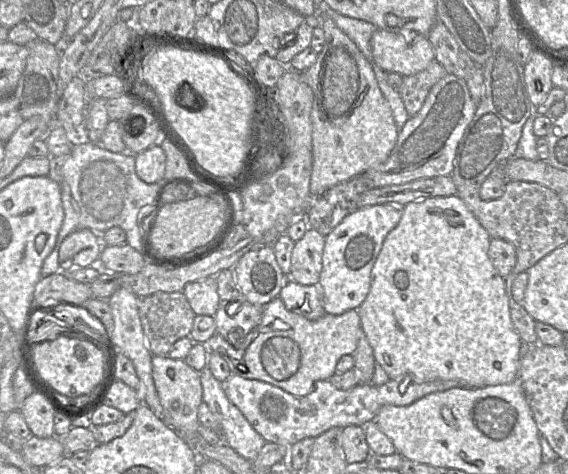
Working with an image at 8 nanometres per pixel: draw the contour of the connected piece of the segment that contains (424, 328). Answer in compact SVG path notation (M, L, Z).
M458 195L416 200L403 207L399 224L386 236L372 267L368 295L357 309L362 330L373 349L375 360L385 370L390 379L408 374L418 383L436 380L463 380L471 388L482 388L508 384L518 377L519 350L522 340L511 320L509 302L505 291L505 279L495 269L488 255L491 239L489 233Z

